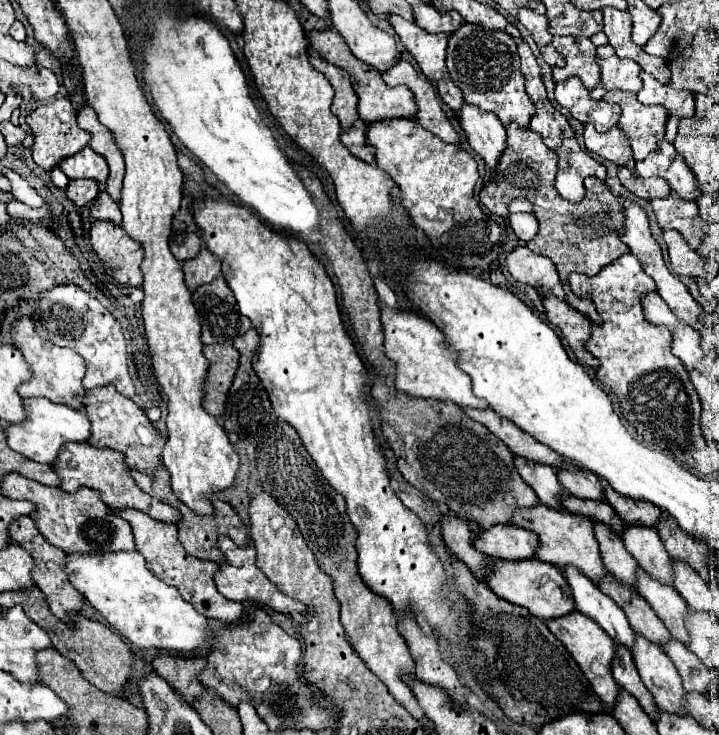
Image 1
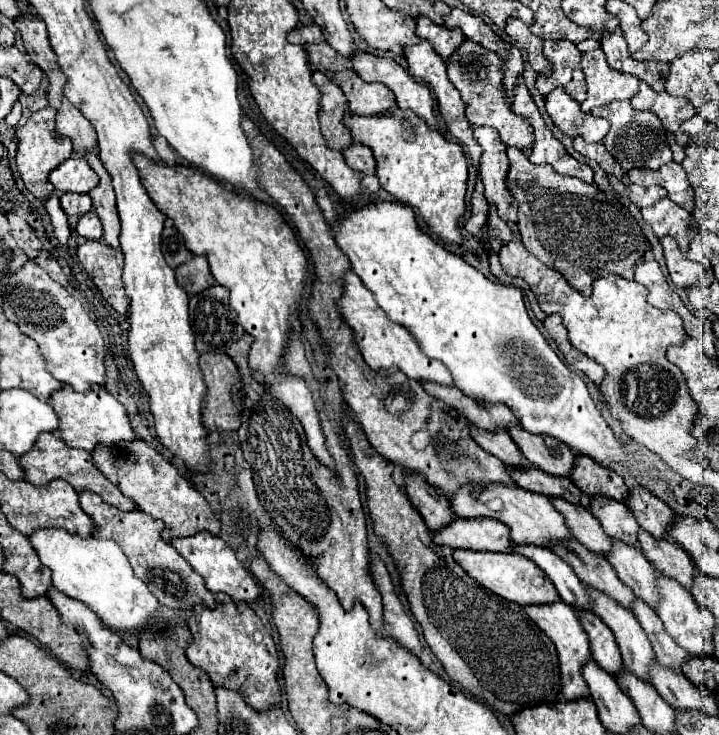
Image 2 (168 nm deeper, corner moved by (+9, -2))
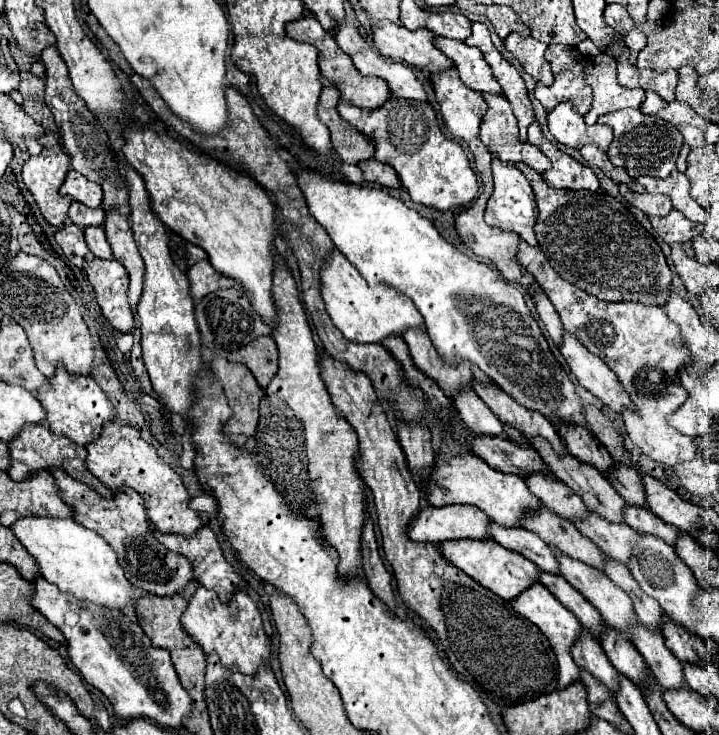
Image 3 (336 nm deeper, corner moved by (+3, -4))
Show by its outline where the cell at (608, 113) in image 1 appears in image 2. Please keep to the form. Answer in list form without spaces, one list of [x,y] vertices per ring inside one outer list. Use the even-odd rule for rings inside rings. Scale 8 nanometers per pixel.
[[[555,88],[545,98],[545,110],[553,124],[565,134],[565,136],[583,136],[587,142],[601,142],[605,134],[609,132],[609,122],[603,118],[595,118],[591,114],[583,114],[579,104],[563,88]]]

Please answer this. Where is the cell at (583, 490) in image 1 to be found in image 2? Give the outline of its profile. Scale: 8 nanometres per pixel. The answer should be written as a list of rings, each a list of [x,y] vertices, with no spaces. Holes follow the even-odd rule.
[[[521,424],[515,426],[515,430],[509,430],[509,434],[531,464],[553,476],[571,474],[575,456],[567,446],[563,446],[563,442],[555,442],[555,438],[547,438],[541,434],[531,434],[523,430]]]

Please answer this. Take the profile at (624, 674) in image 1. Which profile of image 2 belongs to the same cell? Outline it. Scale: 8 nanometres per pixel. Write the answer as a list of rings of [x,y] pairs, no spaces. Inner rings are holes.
[[[577,610],[577,616],[589,636],[593,660],[609,674],[617,674],[623,668],[623,660],[621,660],[615,636],[607,628],[607,624],[603,624],[595,614],[579,614]]]

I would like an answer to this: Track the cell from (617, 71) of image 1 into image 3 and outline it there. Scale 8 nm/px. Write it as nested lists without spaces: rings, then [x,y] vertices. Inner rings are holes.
[[[599,54],[585,68],[585,80],[593,88],[593,104],[585,114],[587,124],[595,124],[601,114],[621,110],[621,108],[639,108],[645,100],[641,88],[625,88],[617,82],[615,58]]]

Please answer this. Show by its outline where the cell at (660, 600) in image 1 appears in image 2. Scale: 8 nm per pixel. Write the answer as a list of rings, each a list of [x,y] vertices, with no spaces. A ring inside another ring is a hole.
[[[611,538],[611,542],[613,546],[607,560],[615,568],[619,580],[627,584],[637,598],[645,600],[651,608],[655,608],[657,588],[655,588],[655,570],[651,562],[643,558],[643,552],[637,546],[627,546],[617,538]]]

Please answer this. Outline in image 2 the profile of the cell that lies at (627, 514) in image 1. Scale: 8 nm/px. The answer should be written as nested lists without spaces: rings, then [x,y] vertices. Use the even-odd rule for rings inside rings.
[[[583,454],[575,456],[575,470],[571,470],[571,480],[585,494],[603,494],[619,502],[623,502],[629,492],[619,474],[599,466],[599,462],[591,462],[591,458],[583,458]]]

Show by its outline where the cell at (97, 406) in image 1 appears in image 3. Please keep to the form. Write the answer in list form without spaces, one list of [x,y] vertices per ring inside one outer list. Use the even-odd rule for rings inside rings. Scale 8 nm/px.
[[[57,368],[55,376],[49,378],[51,388],[41,388],[37,398],[47,410],[47,426],[51,432],[67,436],[79,446],[89,446],[101,434],[101,428],[107,420],[115,420],[115,406],[107,400],[105,392],[89,376],[69,376],[67,370]]]

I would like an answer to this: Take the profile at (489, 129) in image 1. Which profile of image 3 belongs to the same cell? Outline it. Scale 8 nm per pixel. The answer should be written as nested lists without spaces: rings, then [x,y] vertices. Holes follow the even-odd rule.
[[[493,156],[493,178],[495,178],[495,190],[487,202],[485,222],[489,226],[497,226],[501,230],[513,230],[527,244],[537,246],[535,232],[533,232],[533,224],[537,220],[537,206],[535,206],[533,190],[529,188],[529,182],[525,180],[523,172],[515,166],[515,162],[503,162],[497,156]]]

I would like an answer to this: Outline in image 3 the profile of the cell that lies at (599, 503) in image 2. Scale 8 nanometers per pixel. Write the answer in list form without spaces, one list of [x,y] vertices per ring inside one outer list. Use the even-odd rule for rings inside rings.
[[[533,444],[535,448],[537,448],[537,452],[541,452],[541,458],[545,460],[545,464],[549,464],[549,468],[553,468],[553,474],[561,480],[561,482],[565,482],[575,494],[579,494],[581,496],[581,500],[583,500],[583,504],[591,510],[591,512],[595,512],[595,514],[599,514],[601,518],[605,518],[605,520],[609,520],[609,522],[615,522],[615,524],[621,524],[621,522],[625,522],[625,518],[623,518],[623,512],[625,512],[625,500],[617,494],[617,490],[609,484],[609,480],[605,480],[605,476],[599,472],[599,470],[595,470],[595,468],[591,468],[591,466],[583,466],[579,460],[575,460],[571,454],[569,456],[565,456],[565,460],[561,460],[561,456],[553,456],[553,452],[549,452],[549,448],[545,448],[545,444]]]

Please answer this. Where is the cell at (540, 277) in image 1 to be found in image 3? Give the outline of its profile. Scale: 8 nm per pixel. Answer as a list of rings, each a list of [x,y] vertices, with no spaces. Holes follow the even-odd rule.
[[[519,242],[519,264],[539,282],[543,292],[553,302],[561,322],[573,332],[579,342],[599,356],[621,382],[633,402],[633,412],[625,412],[623,422],[629,438],[653,460],[667,466],[691,460],[695,454],[695,438],[685,436],[669,424],[669,416],[687,400],[687,390],[675,380],[681,364],[691,362],[691,352],[681,342],[681,328],[673,324],[659,306],[625,302],[603,302],[577,286],[565,282],[549,264],[539,246]]]

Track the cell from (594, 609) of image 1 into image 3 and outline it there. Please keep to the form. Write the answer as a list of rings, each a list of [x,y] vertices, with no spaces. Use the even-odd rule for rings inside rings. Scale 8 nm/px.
[[[493,524],[493,540],[501,544],[507,550],[523,554],[527,560],[537,564],[539,570],[549,574],[559,574],[559,562],[539,536],[533,536],[533,532],[527,532],[525,528],[501,528],[499,524]]]

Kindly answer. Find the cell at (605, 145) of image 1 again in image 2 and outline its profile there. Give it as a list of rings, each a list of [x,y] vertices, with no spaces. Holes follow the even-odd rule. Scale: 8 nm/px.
[[[577,136],[577,138],[575,138],[575,150],[577,150],[581,156],[597,162],[607,174],[613,174],[613,176],[617,176],[621,182],[629,184],[629,180],[627,180],[625,172],[621,170],[621,166],[617,164],[617,160],[607,152],[607,148],[605,148],[601,142],[599,142],[599,144],[585,144],[585,140],[583,140],[581,136]]]

